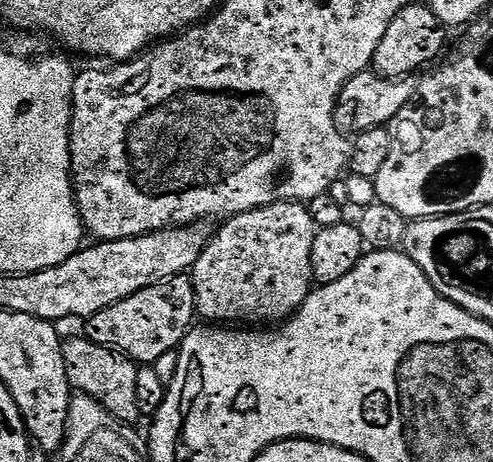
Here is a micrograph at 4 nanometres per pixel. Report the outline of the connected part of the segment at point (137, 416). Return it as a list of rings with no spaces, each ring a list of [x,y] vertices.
[[[86,336],[63,339],[62,360],[66,360],[66,376],[72,381],[77,391],[90,395],[106,412],[110,412],[119,422],[139,423],[142,415],[138,408],[138,366],[127,354],[97,342],[91,342]]]

